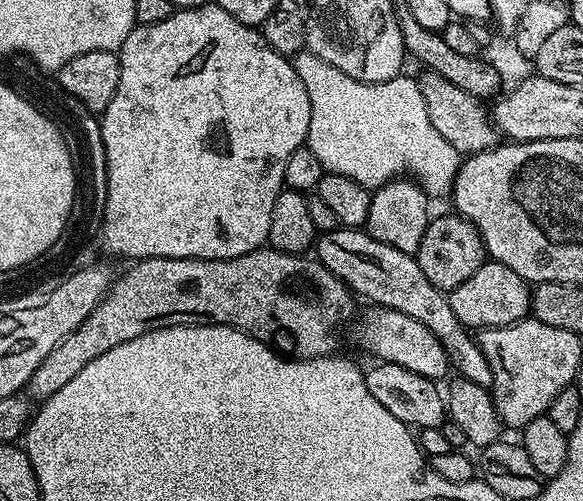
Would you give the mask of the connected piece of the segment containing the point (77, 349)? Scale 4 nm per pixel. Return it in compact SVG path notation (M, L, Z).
M261 248L237 258L142 258L129 266L132 267L108 287L108 293L96 305L94 312L86 316L84 323L70 336L63 338L54 352L46 356L46 360L42 360L27 385L27 389L32 390L33 399L52 397L58 388L62 388L62 384L70 384L70 380L74 380L74 376L78 376L78 372L82 372L90 360L102 356L102 352L110 352L110 348L126 344L126 340L134 340L163 326L232 326L236 330L243 330L251 338L268 343L281 355L299 360L335 355L340 325L353 317L352 291L319 260L304 254L287 254L281 250Z

